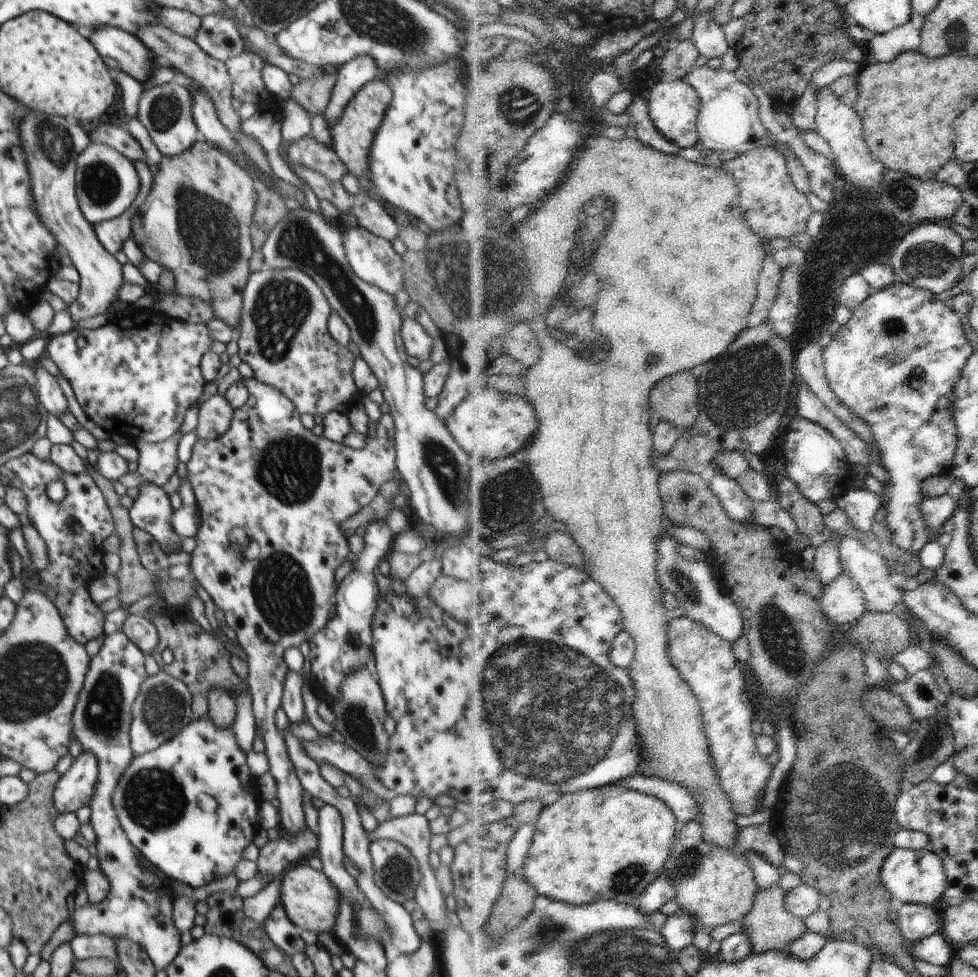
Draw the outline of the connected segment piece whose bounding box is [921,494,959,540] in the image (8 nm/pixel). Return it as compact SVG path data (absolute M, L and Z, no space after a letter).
M944 494L940 497L927 497L921 504L922 516L933 532L932 540L949 528L954 511L959 506L958 501L959 498L950 498L948 494Z

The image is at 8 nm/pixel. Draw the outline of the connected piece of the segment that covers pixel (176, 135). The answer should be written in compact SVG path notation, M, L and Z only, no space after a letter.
M170 82L144 90L138 104L138 120L163 156L180 155L191 148L201 135L192 115L193 94L190 88Z

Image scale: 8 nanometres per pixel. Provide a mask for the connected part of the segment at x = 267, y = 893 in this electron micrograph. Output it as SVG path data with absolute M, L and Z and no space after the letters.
M274 877L258 894L243 900L243 914L256 923L264 924L271 911L279 904L280 888L280 878Z

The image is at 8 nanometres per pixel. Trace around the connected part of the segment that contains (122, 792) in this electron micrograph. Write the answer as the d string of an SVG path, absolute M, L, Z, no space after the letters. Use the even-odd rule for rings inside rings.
M207 716L204 719L194 719L194 721L188 724L177 736L168 740L168 742L164 742L164 744L158 746L156 750L149 751L144 755L134 754L133 760L129 763L122 777L118 780L118 785L114 790L111 804L113 805L114 811L117 813L122 831L126 834L128 841L133 845L136 852L142 855L147 861L151 862L160 872L166 874L166 876L173 881L183 882L194 888L208 885L212 881L218 881L234 873L238 862L243 859L243 850L253 842L256 832L259 829L259 825L255 821L255 814L257 814L260 805L256 802L255 798L257 792L250 784L252 774L249 771L246 759L247 754L237 746L237 741L235 740L231 728L220 729L216 727ZM198 794L212 796L214 802L216 802L216 810L214 810L214 812L204 812L204 810L200 810Z

